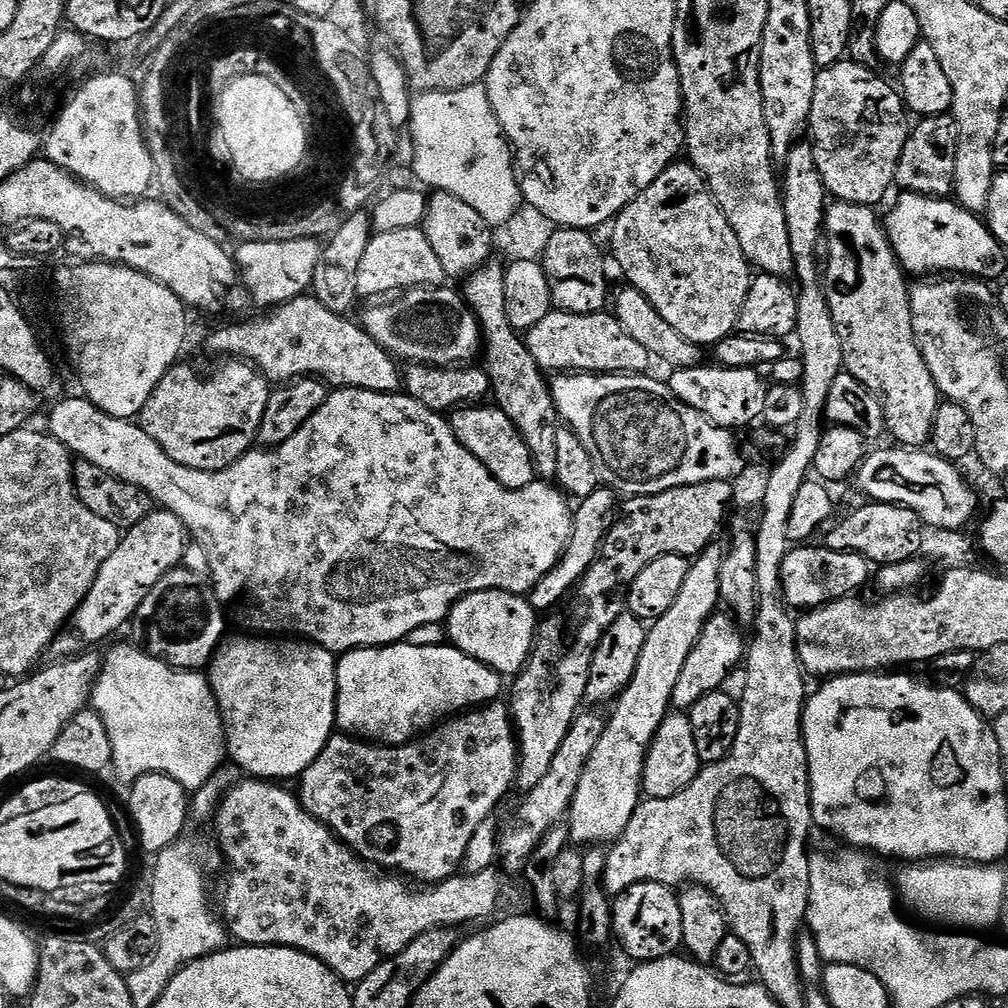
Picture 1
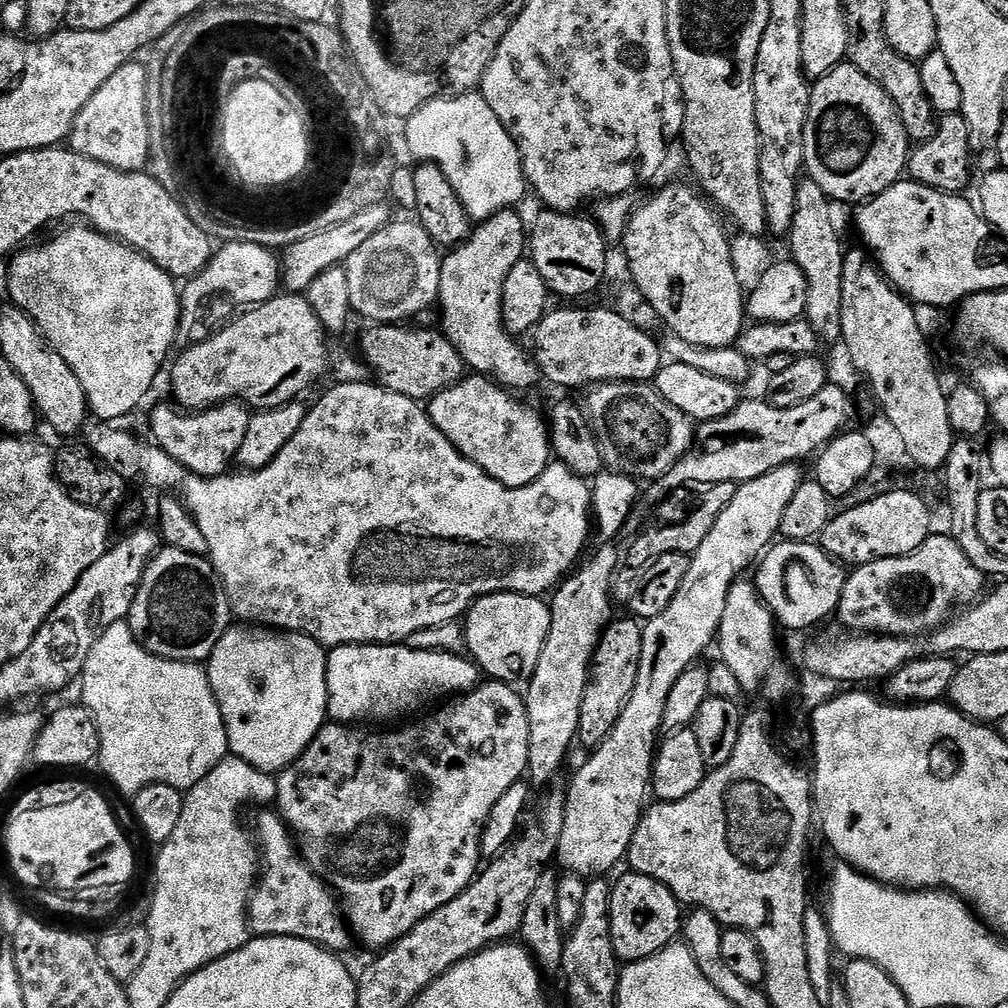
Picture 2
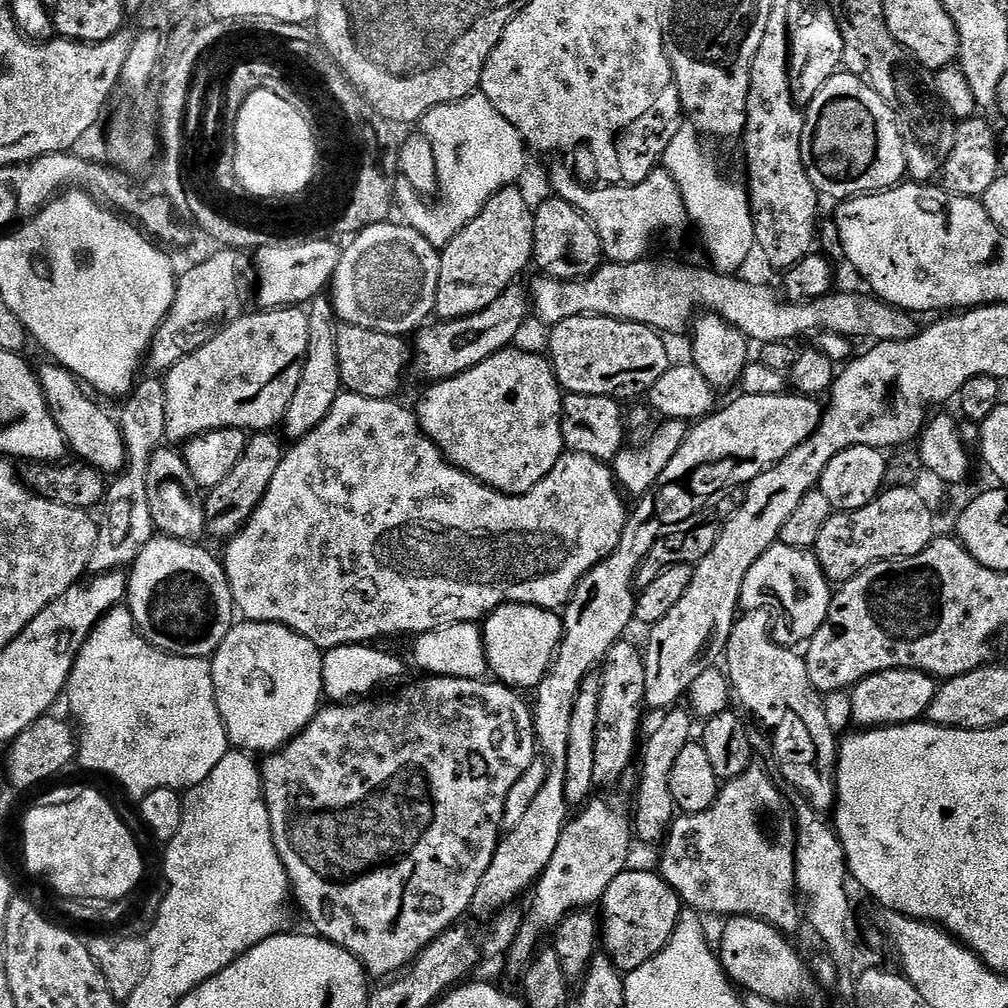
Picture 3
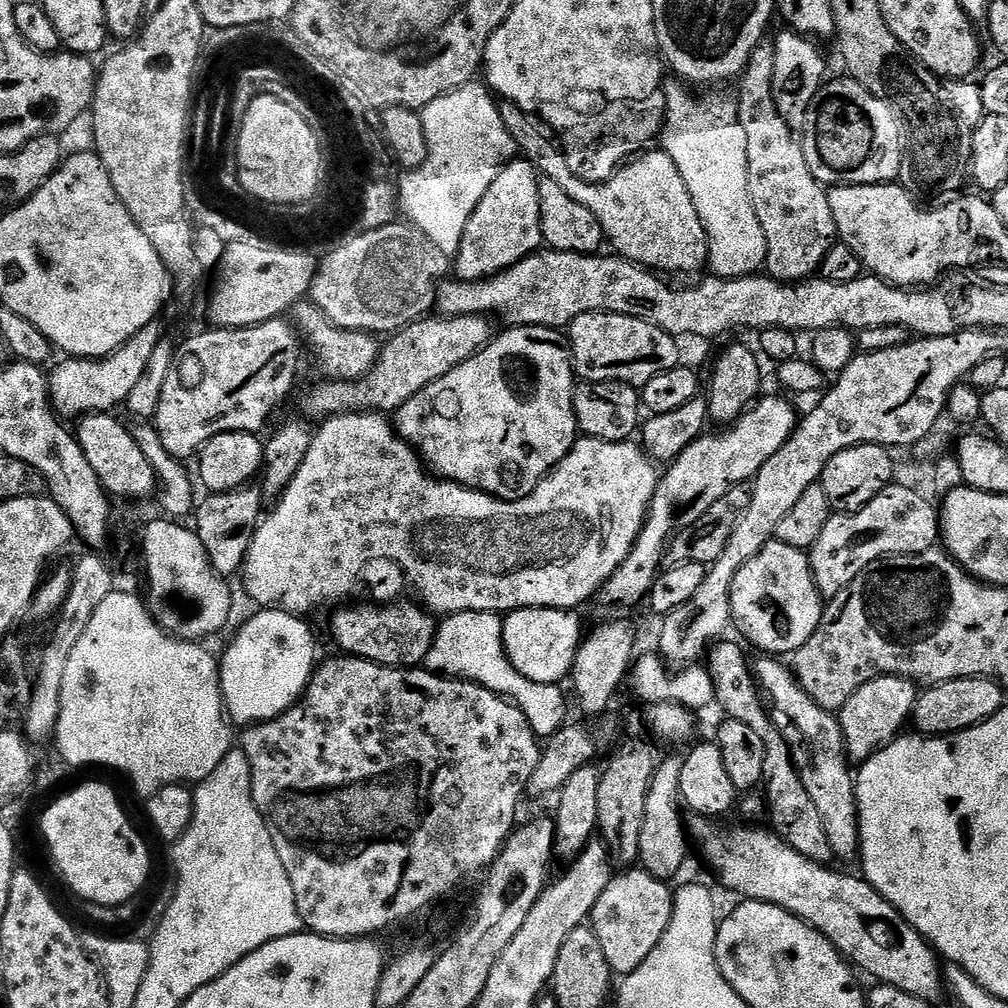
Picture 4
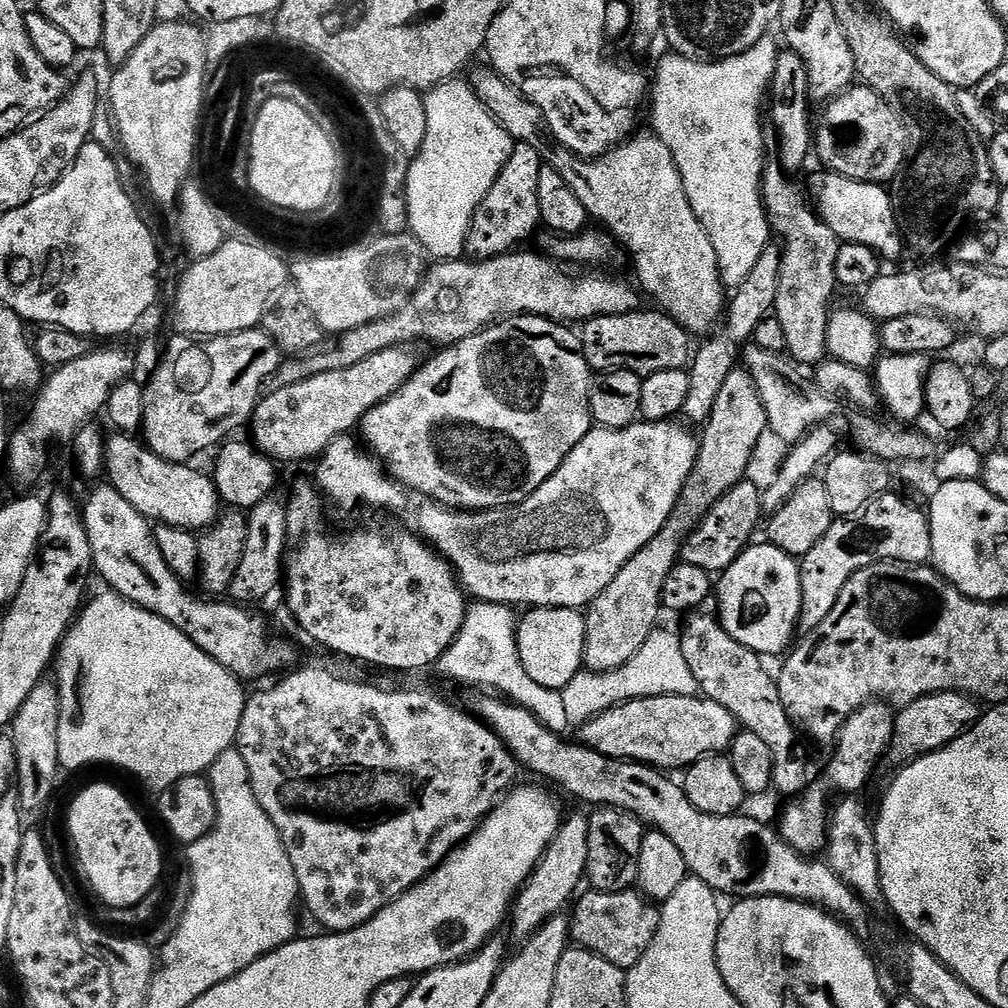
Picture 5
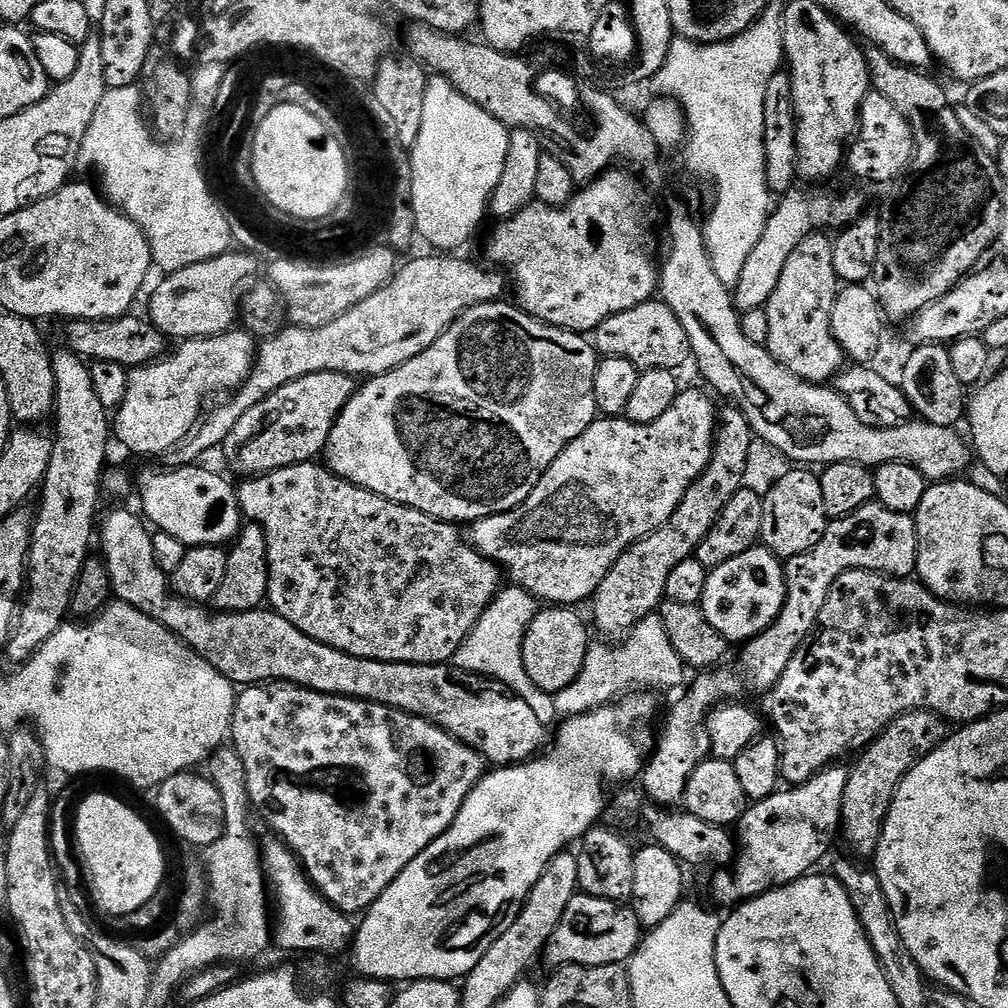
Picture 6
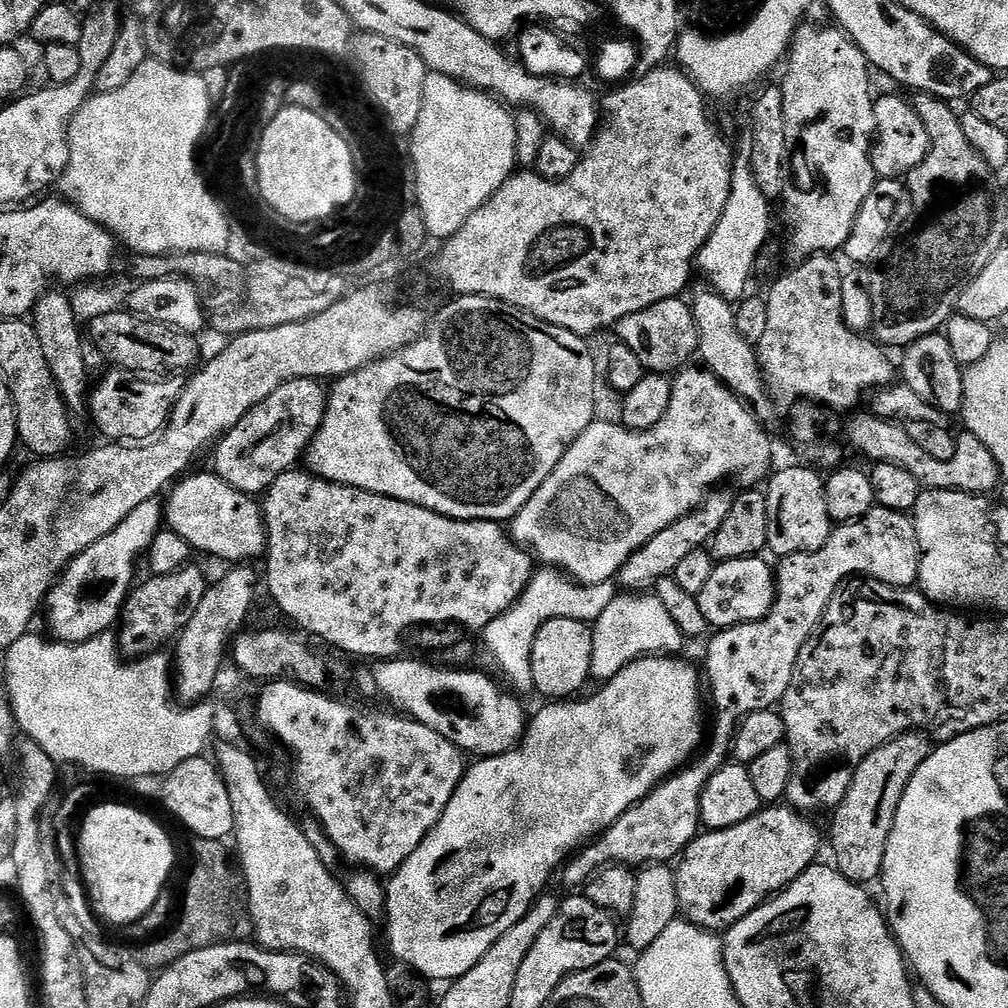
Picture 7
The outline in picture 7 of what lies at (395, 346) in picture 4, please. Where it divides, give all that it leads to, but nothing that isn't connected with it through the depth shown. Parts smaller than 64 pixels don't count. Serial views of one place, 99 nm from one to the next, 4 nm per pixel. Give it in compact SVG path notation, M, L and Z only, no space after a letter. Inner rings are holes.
M294 379L280 386L254 410L248 411L237 426L220 438L215 475L239 492L267 492L284 472L291 471L297 465L298 458L305 455L316 436L327 404L327 391L322 387L317 380Z

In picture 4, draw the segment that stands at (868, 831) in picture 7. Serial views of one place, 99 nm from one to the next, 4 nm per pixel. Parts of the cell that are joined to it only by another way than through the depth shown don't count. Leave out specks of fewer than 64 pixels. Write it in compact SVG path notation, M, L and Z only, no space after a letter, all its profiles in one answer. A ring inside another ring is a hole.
M984 676L947 680L925 689L925 692L923 689L917 695L911 719L911 723L916 724L915 731L922 736L951 736L954 732L961 732L988 720L1006 704L1005 689L996 681L987 680Z

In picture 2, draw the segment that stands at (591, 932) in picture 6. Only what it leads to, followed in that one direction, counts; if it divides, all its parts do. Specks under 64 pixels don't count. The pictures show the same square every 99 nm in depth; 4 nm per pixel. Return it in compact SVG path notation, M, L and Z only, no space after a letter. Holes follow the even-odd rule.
M627 875L612 884L610 898L610 934L621 962L650 958L667 948L682 932L682 905L675 894L649 876Z

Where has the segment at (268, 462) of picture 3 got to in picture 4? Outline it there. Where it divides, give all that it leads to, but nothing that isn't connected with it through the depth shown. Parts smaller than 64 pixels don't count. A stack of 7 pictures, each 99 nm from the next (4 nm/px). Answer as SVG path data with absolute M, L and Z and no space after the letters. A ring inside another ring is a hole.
M245 486L235 488L229 492L214 492L205 495L199 501L194 513L194 530L206 548L206 554L210 558L210 566L218 575L225 578L232 578L232 575L239 573L244 567L244 559L252 545L252 539L262 519L260 506L265 505L261 489L256 486Z

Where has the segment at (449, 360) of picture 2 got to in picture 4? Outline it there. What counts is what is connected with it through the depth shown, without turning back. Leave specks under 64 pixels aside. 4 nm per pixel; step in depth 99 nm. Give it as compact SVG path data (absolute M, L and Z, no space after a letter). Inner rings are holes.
M311 299L299 300L290 310L290 320L294 325L301 341L316 355L318 363L324 367L325 377L336 382L359 382L374 370L380 360L382 344L373 333L359 332L338 326L322 314L319 306L312 303Z

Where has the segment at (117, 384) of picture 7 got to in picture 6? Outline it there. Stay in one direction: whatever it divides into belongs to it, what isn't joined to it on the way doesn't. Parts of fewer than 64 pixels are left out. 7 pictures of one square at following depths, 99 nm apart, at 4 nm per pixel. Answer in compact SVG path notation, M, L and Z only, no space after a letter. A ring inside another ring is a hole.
M229 330L223 336L199 336L196 340L185 340L179 345L180 348L176 353L165 355L159 362L145 364L138 368L133 368L128 372L128 385L124 391L124 399L120 402L120 407L115 409L114 412L114 436L121 440L130 451L136 456L160 456L177 449L193 432L196 431L198 425L202 420L202 413L205 411L204 403L207 402L208 396L212 396L215 392L224 392L223 394L231 394L237 388L241 388L248 380L248 375L252 373L253 368L256 366L256 358L258 355L258 340L251 332L247 330Z

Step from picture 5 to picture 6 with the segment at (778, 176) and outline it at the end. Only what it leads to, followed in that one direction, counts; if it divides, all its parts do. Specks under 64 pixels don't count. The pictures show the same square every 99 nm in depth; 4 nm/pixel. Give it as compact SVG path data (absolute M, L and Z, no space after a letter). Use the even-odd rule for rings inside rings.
M805 235L794 250L794 254L790 254L790 258L778 270L776 289L774 294L770 294L766 305L769 316L769 338L766 347L768 353L779 364L786 366L786 370L790 370L798 378L809 380L811 384L827 385L829 381L840 375L845 367L846 357L832 333L832 311L838 291L838 281L832 261L833 241L823 240L820 236L823 235Z

